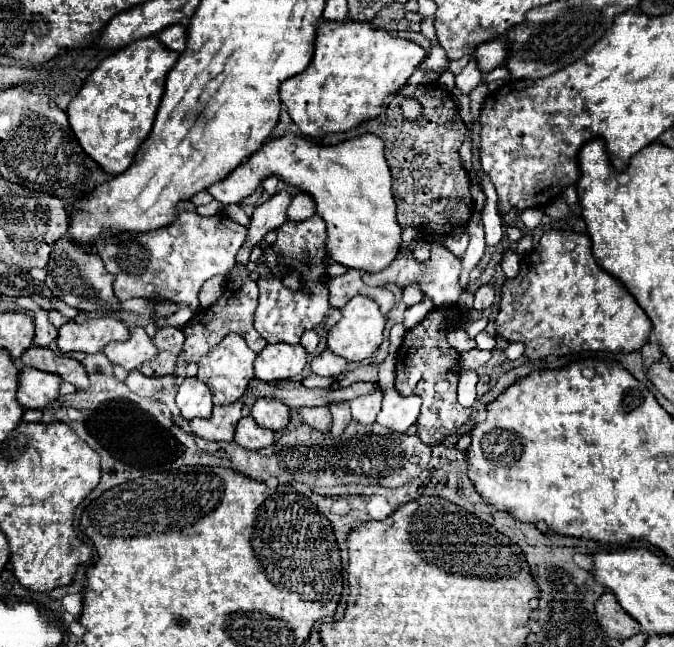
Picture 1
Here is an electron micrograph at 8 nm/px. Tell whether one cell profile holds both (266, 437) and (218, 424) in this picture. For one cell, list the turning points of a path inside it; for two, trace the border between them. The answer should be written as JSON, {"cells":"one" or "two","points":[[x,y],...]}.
{"cells":"two","points":[[234,441],[236,426],[238,425],[238,422],[241,419],[244,419],[246,416],[251,415]]}

